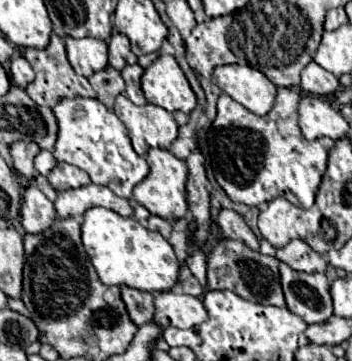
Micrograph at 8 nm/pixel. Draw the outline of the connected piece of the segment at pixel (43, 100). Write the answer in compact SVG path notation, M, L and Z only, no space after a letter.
M57 33L51 35L51 43L45 49L25 49L25 59L31 63L33 71L37 73L35 81L27 85L27 95L43 107L55 107L65 97L95 97L95 89L89 85L89 81L73 71L73 67L67 61L65 53L65 41Z

